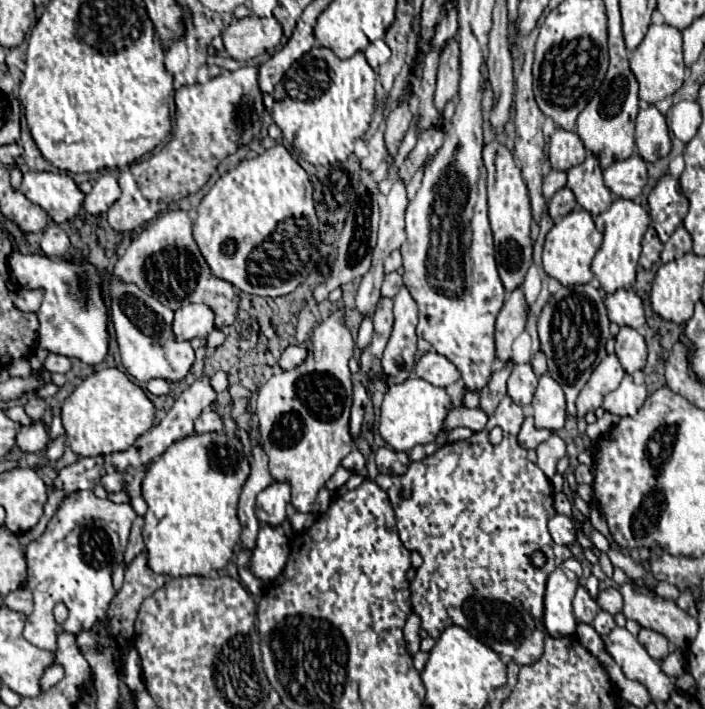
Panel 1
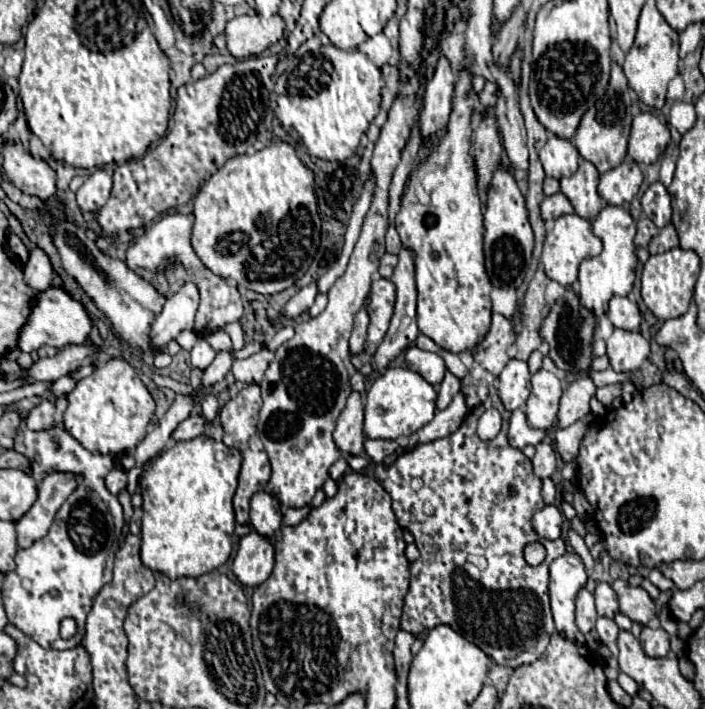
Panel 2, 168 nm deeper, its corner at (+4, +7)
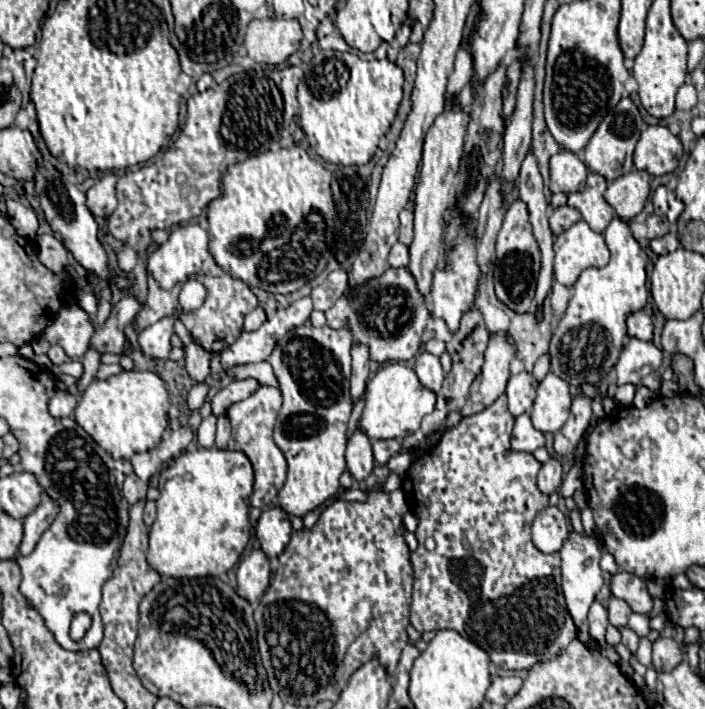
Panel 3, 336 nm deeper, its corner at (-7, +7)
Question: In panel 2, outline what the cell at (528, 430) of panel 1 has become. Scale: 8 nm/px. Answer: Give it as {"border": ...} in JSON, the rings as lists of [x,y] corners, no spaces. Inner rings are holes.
{"border":[[[521,409],[513,411],[511,415],[511,423],[509,423],[509,443],[517,449],[523,449],[525,445],[537,445],[541,443],[547,433],[543,429],[535,429],[535,427],[529,427],[527,423],[527,417]]]}

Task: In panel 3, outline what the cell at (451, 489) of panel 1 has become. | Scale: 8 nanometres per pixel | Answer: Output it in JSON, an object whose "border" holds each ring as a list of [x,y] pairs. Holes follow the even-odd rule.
{"border":[[[502,395],[500,399],[496,399],[490,407],[486,407],[484,411],[470,415],[470,417],[462,417],[462,421],[452,427],[448,433],[442,435],[442,439],[422,457],[418,457],[412,467],[408,469],[406,477],[402,479],[402,491],[406,495],[408,501],[408,509],[412,515],[418,517],[418,529],[416,529],[416,539],[418,539],[418,549],[410,555],[410,563],[414,569],[414,591],[412,591],[412,607],[410,607],[410,623],[420,631],[432,631],[432,619],[436,623],[436,629],[452,629],[458,631],[462,637],[474,641],[476,645],[480,645],[490,661],[506,671],[514,671],[514,669],[530,669],[532,665],[546,661],[546,659],[554,659],[556,655],[564,653],[564,647],[568,647],[568,643],[572,639],[576,639],[576,625],[572,621],[572,617],[568,615],[566,603],[564,603],[564,593],[560,587],[560,555],[552,553],[546,555],[542,551],[538,551],[530,539],[530,525],[532,519],[536,517],[536,513],[544,507],[548,507],[548,497],[536,487],[536,475],[540,471],[540,463],[536,461],[536,457],[532,453],[518,453],[512,451],[510,447],[510,433],[512,433],[512,425],[514,425],[514,417],[508,411],[506,405],[506,395]]]}

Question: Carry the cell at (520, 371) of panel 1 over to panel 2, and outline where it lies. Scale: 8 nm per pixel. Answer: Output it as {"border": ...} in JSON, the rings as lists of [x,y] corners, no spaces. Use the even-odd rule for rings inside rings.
{"border":[[[511,359],[499,375],[499,397],[507,411],[521,409],[531,393],[531,373],[525,361]]]}

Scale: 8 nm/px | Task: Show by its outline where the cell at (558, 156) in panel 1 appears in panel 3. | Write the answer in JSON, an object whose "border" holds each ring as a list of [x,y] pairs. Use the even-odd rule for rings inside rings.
{"border":[[[560,151],[550,159],[550,191],[572,193],[582,191],[586,183],[588,167],[570,151]]]}

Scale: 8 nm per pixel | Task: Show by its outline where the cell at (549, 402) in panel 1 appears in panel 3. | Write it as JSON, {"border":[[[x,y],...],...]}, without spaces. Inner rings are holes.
{"border":[[[548,373],[538,389],[532,407],[532,425],[542,433],[556,433],[566,423],[570,413],[570,391],[568,383],[564,383],[554,373]]]}

